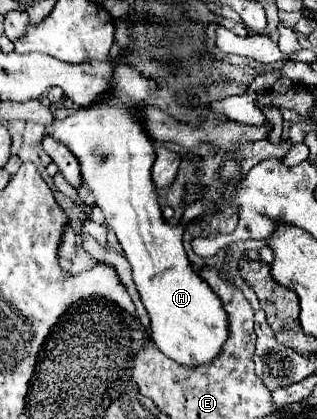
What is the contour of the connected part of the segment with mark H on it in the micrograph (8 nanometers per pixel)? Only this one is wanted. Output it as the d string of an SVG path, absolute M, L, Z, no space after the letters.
M119 64L111 82L111 98L93 108L79 110L67 120L53 120L45 134L77 154L85 186L95 194L95 204L103 210L107 226L117 234L133 268L133 282L151 316L153 342L175 362L199 366L211 362L225 344L229 334L227 316L223 314L221 300L191 268L181 244L183 228L169 226L157 202L151 180L155 148L153 140L145 136L141 122L137 122L135 110L137 104L149 100L155 88L155 80L143 78L127 64Z

